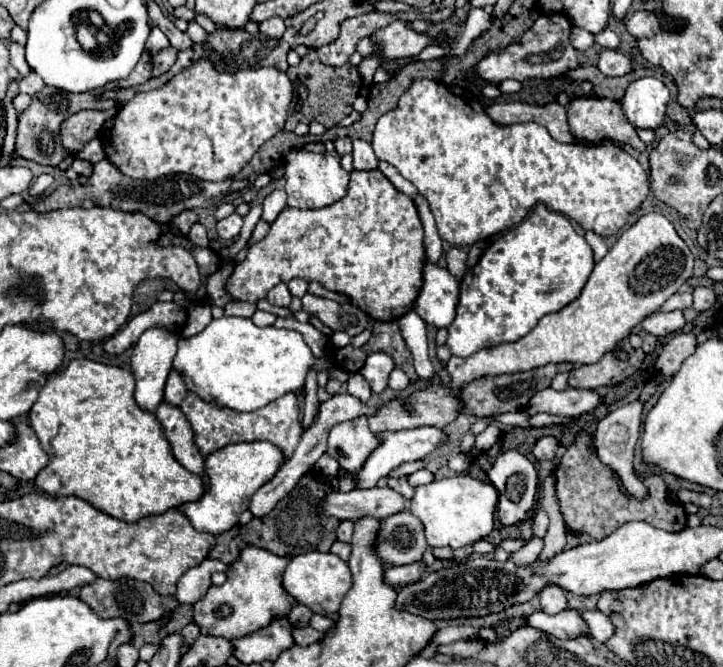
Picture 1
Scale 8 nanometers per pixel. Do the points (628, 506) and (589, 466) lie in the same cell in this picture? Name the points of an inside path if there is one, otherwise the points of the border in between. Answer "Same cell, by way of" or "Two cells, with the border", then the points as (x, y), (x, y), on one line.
Same cell, by way of (598, 495)

